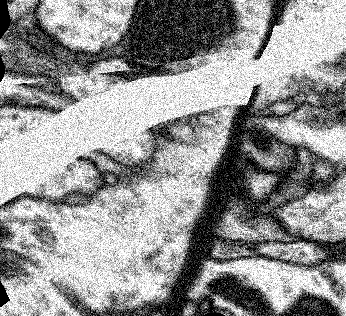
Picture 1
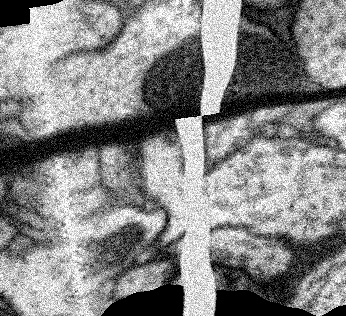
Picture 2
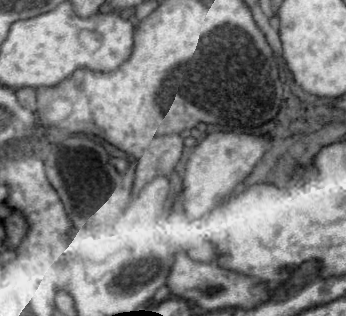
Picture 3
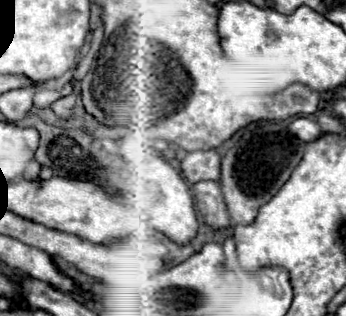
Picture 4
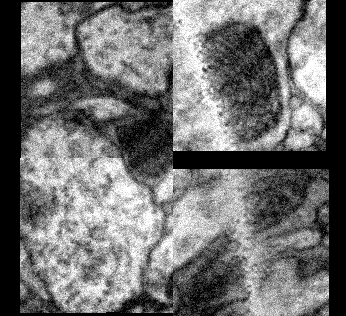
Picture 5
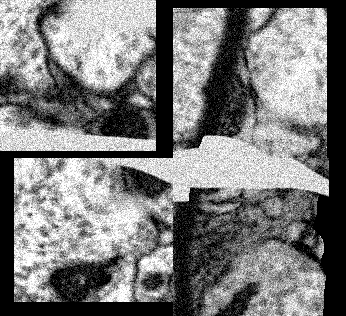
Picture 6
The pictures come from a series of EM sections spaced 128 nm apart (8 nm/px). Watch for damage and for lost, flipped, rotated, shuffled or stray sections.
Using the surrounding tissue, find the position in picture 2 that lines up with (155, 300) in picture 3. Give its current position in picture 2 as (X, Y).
(117, 280)

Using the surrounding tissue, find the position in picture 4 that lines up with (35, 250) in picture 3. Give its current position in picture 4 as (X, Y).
(309, 243)

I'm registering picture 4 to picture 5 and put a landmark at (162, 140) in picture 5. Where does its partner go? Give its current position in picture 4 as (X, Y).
(246, 147)

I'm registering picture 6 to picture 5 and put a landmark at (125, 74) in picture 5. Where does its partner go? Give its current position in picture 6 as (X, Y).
(81, 57)

